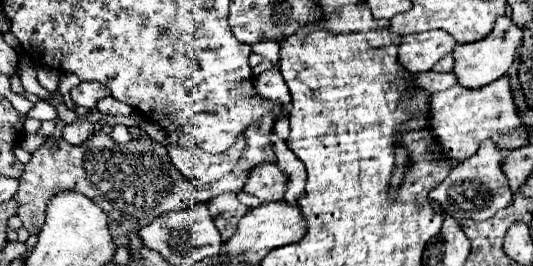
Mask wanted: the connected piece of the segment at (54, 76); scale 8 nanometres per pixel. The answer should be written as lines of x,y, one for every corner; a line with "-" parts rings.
40,66
38,68
38,82
42,88
46,88
48,92
56,92
58,90
58,72
54,68
46,68

